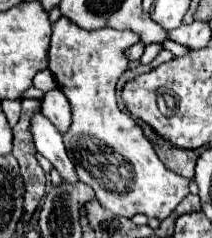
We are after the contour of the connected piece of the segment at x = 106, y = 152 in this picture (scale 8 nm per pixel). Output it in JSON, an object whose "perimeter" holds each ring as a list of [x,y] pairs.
{"perimeter":[[[61,16],[53,24],[49,70],[71,104],[73,122],[63,142],[79,180],[89,184],[101,206],[117,216],[129,218],[141,212],[163,220],[189,194],[191,180],[165,168],[151,142],[143,136],[141,126],[117,106],[115,84],[127,70],[129,60],[125,58],[125,50],[135,42],[139,38],[131,30],[105,28],[89,32]]]}

